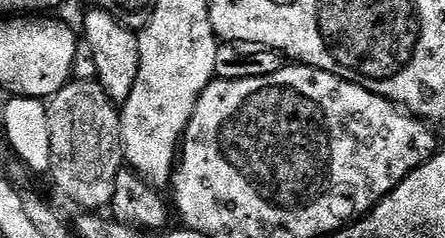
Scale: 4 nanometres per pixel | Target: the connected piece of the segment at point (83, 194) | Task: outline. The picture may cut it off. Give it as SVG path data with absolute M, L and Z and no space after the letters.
M78 44L72 76L76 79L66 82L47 105L51 127L49 173L62 195L82 205L82 210L105 211L113 204L115 175L123 168L121 115L107 91L94 79L97 68L89 45Z

